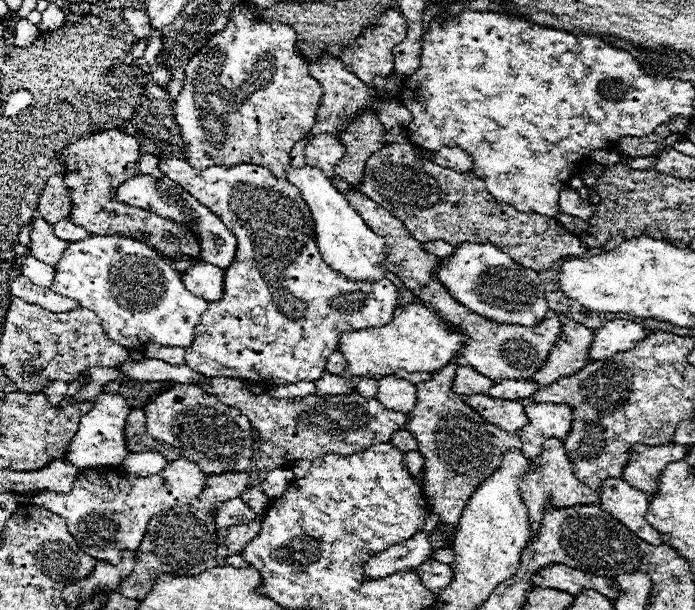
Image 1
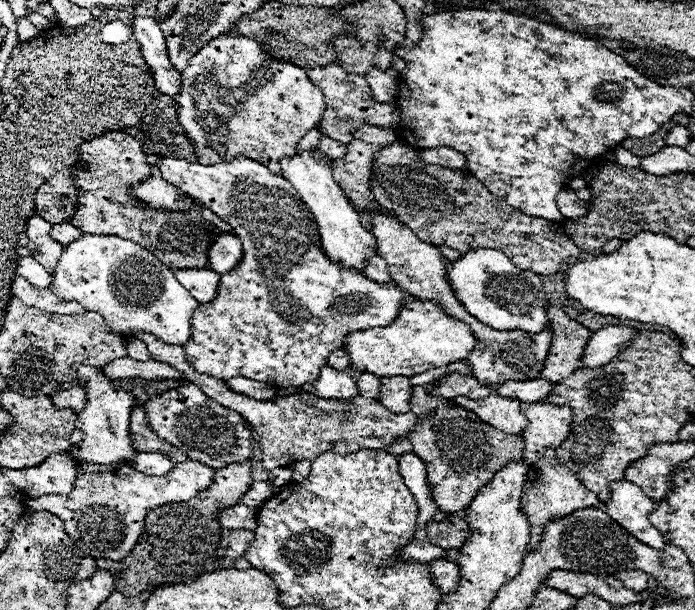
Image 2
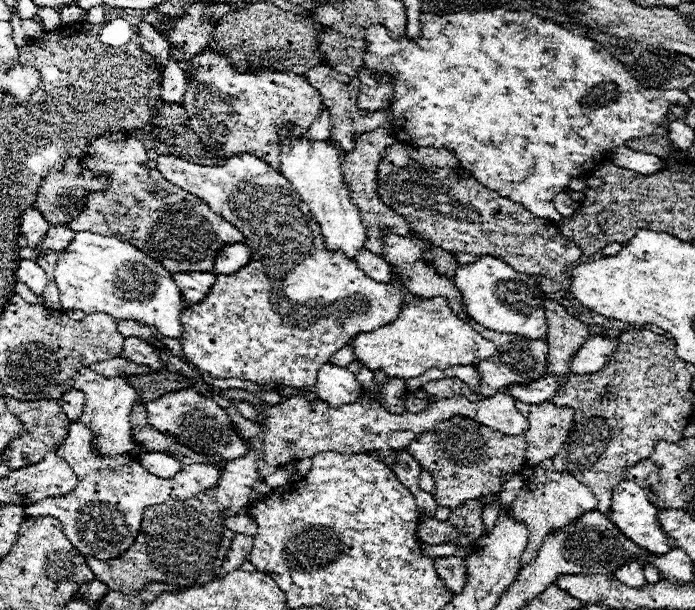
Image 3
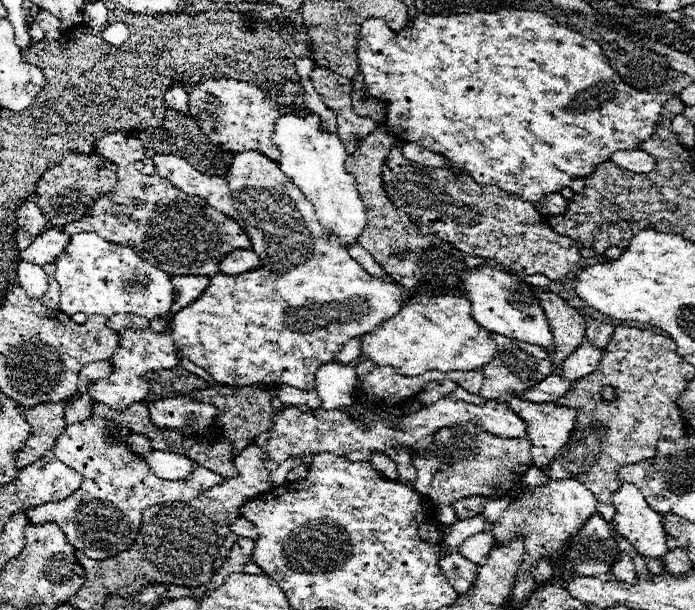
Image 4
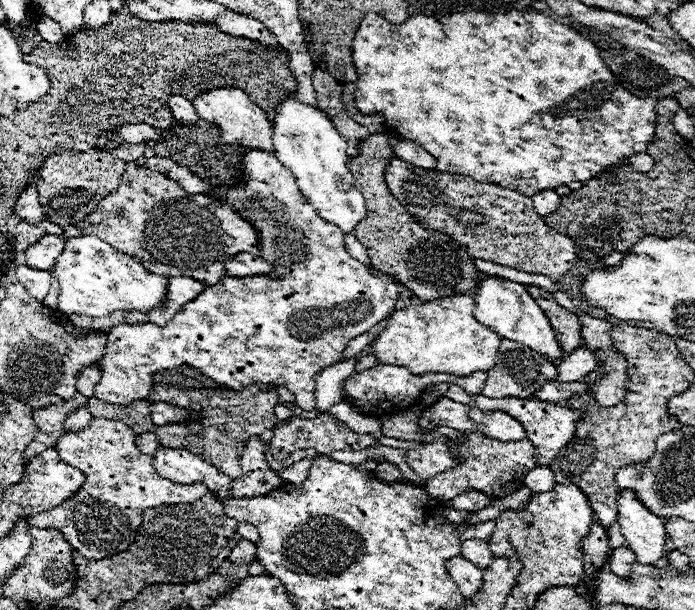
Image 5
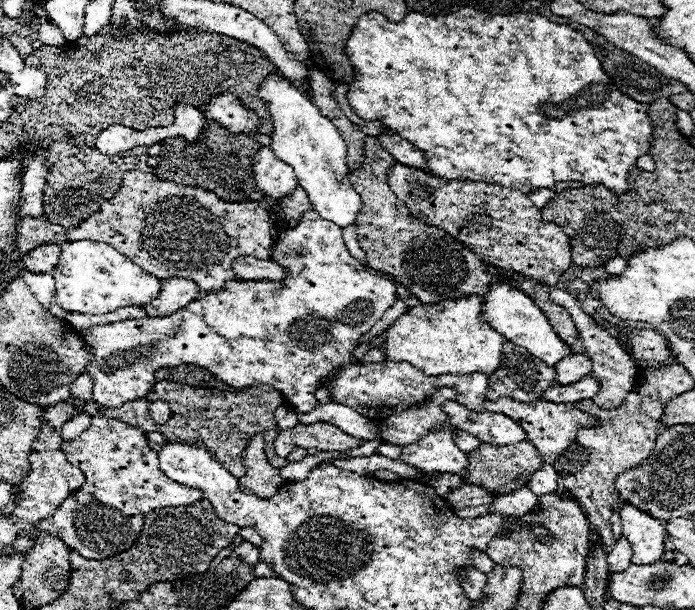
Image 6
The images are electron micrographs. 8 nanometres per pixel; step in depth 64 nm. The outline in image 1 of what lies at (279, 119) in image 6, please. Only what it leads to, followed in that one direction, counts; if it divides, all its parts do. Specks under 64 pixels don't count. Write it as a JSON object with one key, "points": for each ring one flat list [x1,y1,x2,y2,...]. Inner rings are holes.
{"points":[[304,164,302,168,288,168,286,180,294,184,304,202,310,206,312,218,314,218,314,230,316,230,316,244,320,248,320,254,332,266,334,270,340,270,344,276,352,280,364,280,364,282,376,282,382,278,382,272,386,272,384,266,384,238,376,236,362,216,346,202,346,198,334,188,332,180,324,176,324,172,316,166]]}

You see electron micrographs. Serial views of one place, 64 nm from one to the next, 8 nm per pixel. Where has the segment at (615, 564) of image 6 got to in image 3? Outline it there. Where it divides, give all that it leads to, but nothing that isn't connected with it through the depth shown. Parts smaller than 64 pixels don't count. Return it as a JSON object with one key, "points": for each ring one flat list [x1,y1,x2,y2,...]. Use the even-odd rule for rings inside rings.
{"points":[[628,560,628,564,624,564,622,568,618,568,618,572,614,574,620,582,624,582,626,586,630,586,630,588,640,588,640,586,644,586,644,570,642,570,642,566,638,564,638,562,634,562,634,560]]}

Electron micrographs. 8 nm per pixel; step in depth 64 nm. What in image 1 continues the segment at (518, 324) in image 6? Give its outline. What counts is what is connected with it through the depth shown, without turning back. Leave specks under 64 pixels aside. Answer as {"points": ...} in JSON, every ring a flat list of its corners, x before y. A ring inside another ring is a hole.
{"points":[[462,244,454,248,452,256,442,258,440,264,438,280,448,288,452,298,486,320,534,328,548,314,538,272,516,264,506,252,492,244]]}

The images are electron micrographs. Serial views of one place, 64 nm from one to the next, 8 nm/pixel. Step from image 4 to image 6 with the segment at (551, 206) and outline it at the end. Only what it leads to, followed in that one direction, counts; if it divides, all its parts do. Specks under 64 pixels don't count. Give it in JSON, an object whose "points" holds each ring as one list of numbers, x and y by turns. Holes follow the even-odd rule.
{"points":[[538,188,536,192,530,192,528,196,530,196,530,200,532,200,532,204,536,208,544,208,546,202,554,196,554,190,550,190,550,188]]}

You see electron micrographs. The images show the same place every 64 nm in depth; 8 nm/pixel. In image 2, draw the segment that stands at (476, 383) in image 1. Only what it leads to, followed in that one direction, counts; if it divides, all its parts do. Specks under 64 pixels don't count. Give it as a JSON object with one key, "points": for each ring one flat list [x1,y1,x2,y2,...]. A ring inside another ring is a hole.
{"points":[[452,374,436,386,436,396,448,398,448,400,454,396,468,396,468,398,482,396,484,398,490,392,492,392,490,386,480,386,474,376,462,376,462,374,460,376]]}

